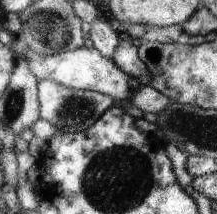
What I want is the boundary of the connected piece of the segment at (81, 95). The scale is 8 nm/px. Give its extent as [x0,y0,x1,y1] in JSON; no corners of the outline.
[37,79,131,134]

